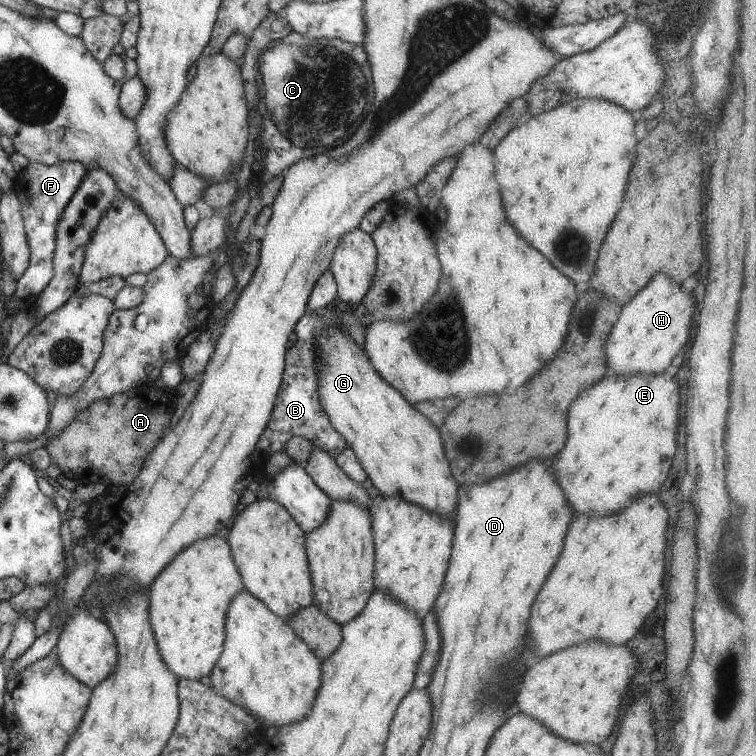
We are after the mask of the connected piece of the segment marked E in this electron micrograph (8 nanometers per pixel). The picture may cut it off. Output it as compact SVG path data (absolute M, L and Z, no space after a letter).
M664 372L657 374L631 373L630 375L605 375L601 377L599 382L595 382L593 386L581 390L577 394L577 398L571 402L569 412L567 412L567 440L565 440L565 446L563 446L561 452L557 452L557 456L555 456L553 464L551 464L551 470L553 470L559 486L565 490L565 498L571 504L572 510L586 515L589 515L587 512L605 515L607 512L613 512L613 510L621 510L621 506L627 506L631 502L631 496L657 492L659 486L661 486L661 482L667 476L667 470L671 466L671 458L675 454L677 408L679 408L679 384L673 380L673 377Z

